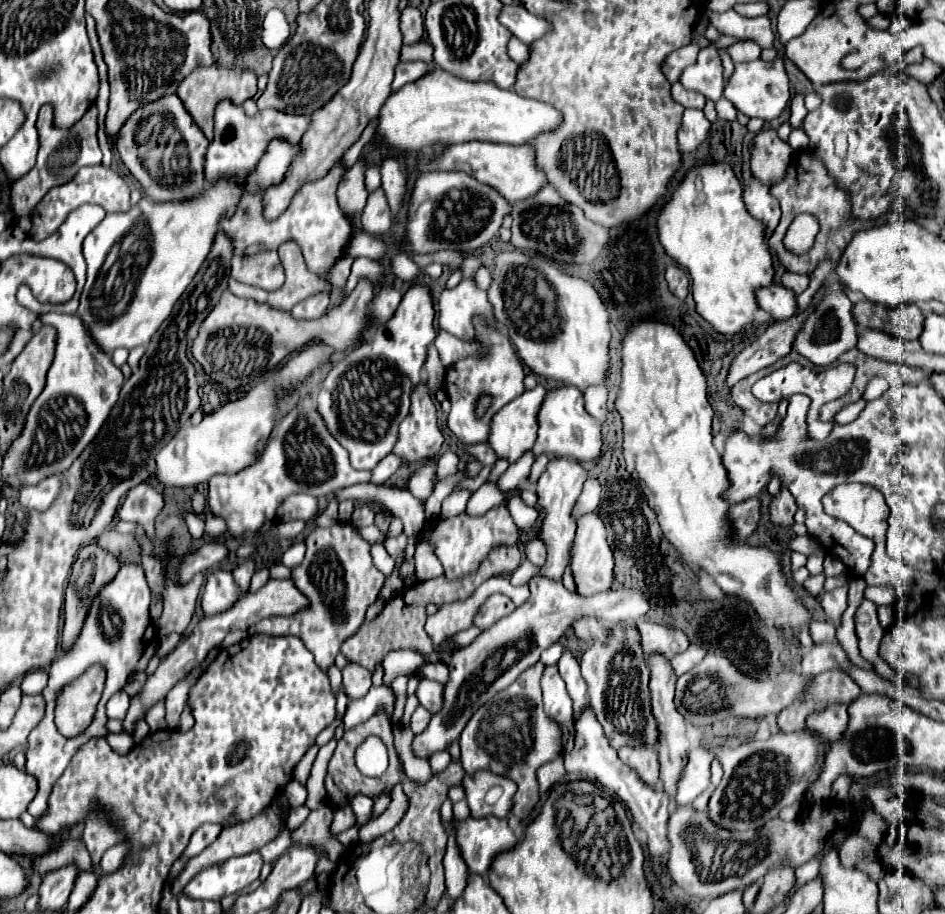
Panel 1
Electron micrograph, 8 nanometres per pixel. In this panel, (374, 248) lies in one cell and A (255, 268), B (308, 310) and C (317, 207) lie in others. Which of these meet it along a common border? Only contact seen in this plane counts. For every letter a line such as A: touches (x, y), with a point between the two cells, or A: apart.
A: apart
B: apart
C: touches (344, 248)

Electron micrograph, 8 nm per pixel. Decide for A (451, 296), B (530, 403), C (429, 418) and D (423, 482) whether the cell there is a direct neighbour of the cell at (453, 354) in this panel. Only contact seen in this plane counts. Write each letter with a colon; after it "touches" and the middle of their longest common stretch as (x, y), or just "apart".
A: touches (455, 336)
B: apart
C: apart
D: apart

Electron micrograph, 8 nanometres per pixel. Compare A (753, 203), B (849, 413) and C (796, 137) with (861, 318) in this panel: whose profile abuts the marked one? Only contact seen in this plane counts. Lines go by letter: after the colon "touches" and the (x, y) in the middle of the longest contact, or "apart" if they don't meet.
A: apart
B: apart
C: apart

